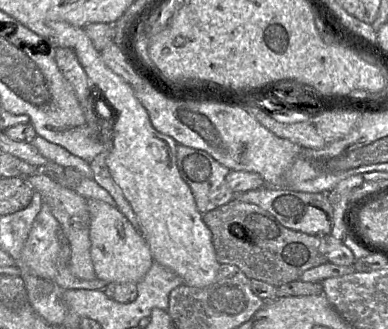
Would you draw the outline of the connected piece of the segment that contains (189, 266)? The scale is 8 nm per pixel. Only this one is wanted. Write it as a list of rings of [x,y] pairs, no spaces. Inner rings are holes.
[[[64,21],[50,22],[49,27],[51,43],[56,48],[70,48],[75,52],[90,83],[99,88],[103,98],[114,108],[112,138],[105,162],[138,219],[139,232],[146,240],[154,261],[173,270],[188,286],[202,288],[210,285],[220,263],[213,246],[212,232],[203,221],[192,191],[178,170],[177,142],[152,126],[132,86],[105,65],[84,27]]]

